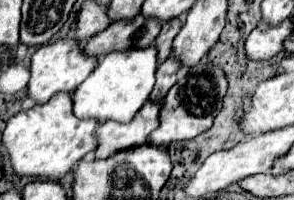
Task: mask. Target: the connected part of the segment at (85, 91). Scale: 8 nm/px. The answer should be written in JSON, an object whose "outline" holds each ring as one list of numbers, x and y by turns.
{"outline":[[148,45,132,51,112,51,100,59,98,67,80,83,74,91,74,115,80,119,98,119,100,123,112,119,118,123,128,123,136,111,148,101,154,87,154,73,158,69,156,45]]}

